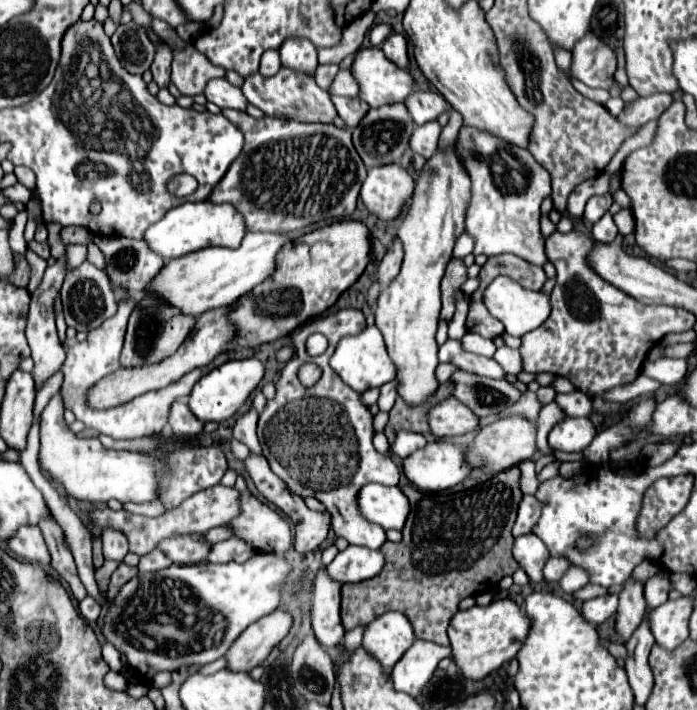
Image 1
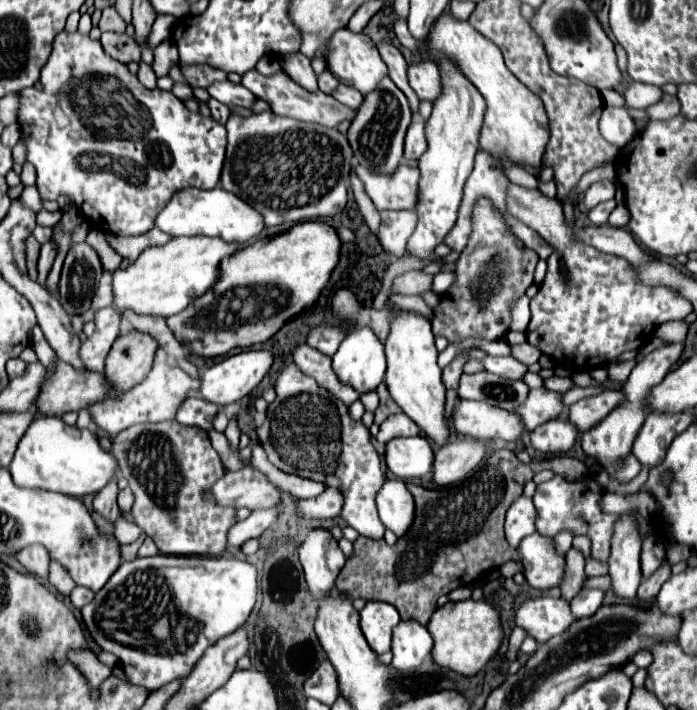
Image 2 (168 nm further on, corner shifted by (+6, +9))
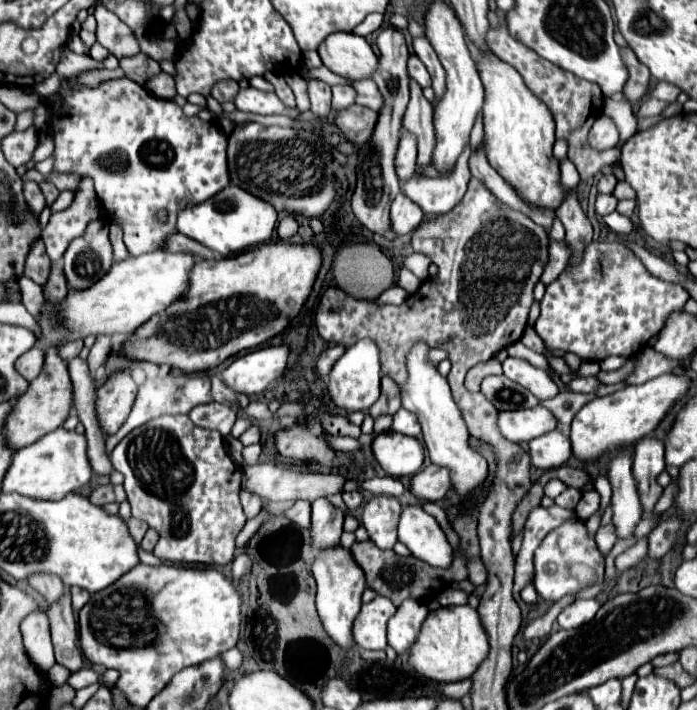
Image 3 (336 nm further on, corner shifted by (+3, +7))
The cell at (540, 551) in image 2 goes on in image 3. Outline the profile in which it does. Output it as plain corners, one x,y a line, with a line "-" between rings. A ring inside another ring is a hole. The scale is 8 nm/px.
571,519
561,527
553,529
543,543
535,551
535,573
533,585
537,593
545,601
559,601
563,595
579,593
581,589
601,583
605,571
605,559
597,551
597,545
591,537
587,537
585,523
579,519

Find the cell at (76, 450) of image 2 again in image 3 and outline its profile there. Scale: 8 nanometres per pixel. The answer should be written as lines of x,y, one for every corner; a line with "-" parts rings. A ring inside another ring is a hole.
63,427
43,435
39,441
15,451
3,479
3,491
17,491
33,499
63,499
91,481
93,469
87,459
87,439

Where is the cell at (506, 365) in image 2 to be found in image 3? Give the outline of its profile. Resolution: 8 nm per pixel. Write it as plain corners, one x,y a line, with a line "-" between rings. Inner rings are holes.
507,357
507,361
503,361
503,375
529,389
539,401
551,399
553,395
559,393
559,387
551,381
547,371
533,367
523,359

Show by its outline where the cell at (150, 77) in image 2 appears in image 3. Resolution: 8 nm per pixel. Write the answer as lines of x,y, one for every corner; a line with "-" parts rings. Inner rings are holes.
159,73
159,75
153,75
151,81
145,83
145,89
161,99
173,99
175,97
175,85
173,85
173,77
167,75
167,73

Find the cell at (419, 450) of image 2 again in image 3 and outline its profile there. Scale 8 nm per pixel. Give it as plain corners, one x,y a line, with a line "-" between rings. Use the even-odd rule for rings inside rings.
391,431
375,437
373,453
391,477
415,475
425,463
425,447
419,439

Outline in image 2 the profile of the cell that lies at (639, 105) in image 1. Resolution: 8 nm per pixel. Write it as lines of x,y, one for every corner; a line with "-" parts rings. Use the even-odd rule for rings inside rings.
606,107
604,109
600,117
600,135
618,147
624,147
628,145
628,141
632,141
632,137
636,135
636,127
626,107

